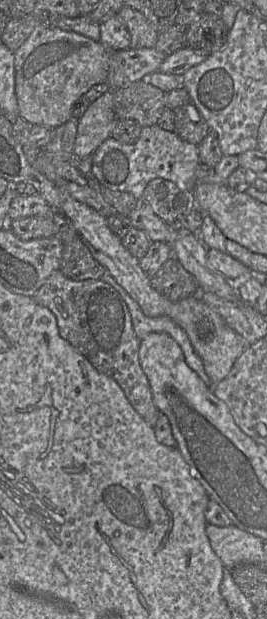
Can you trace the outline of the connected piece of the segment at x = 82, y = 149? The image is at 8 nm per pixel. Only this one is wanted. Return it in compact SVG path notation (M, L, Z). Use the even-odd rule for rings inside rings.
M113 91L102 94L93 101L78 120L73 149L75 159L92 155L108 138L115 126Z

